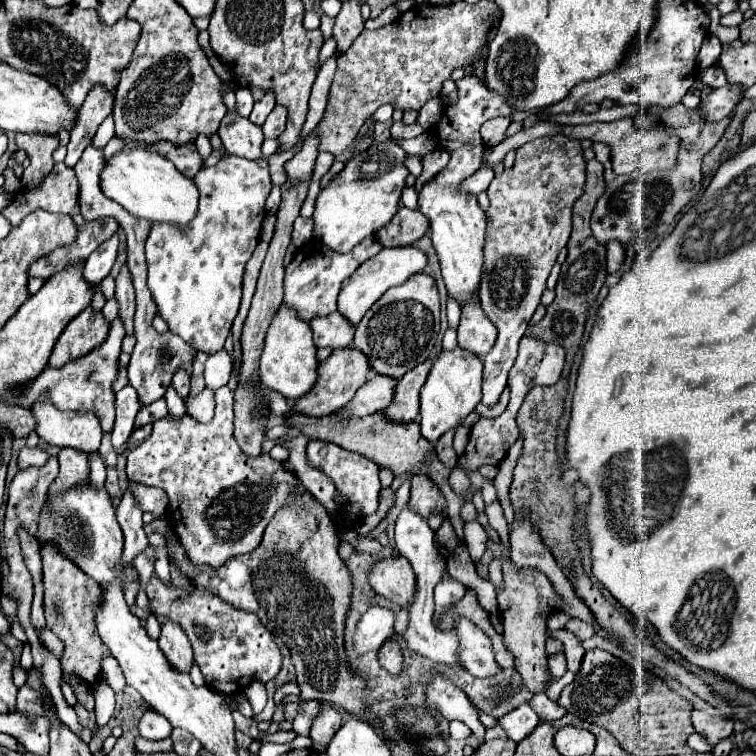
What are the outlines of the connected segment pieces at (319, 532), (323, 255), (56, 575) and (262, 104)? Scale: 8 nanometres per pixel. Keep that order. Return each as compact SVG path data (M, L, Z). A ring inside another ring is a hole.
M304 489L304 509L292 509L292 505L280 509L268 523L258 549L229 559L218 571L208 567L196 569L188 557L184 557L178 539L168 549L174 551L174 561L186 577L218 593L226 603L256 613L278 637L284 635L296 665L302 699L330 701L354 715L364 715L368 713L364 705L368 685L364 677L350 671L344 655L344 619L350 605L352 581L346 565L338 557L338 545L336 525L316 497Z
M366 237L360 245L356 245L348 253L336 253L322 245L320 241L312 239L304 247L296 251L296 257L286 267L284 275L284 303L294 307L298 311L298 317L304 321L310 321L314 317L322 317L336 311L336 297L340 291L340 285L346 277L354 273L354 269L360 267L366 259L374 257L380 251L380 243L374 237Z
M52 545L42 547L42 573L44 573L44 613L46 613L46 625L50 631L54 631L62 643L64 643L64 655L60 659L64 679L68 681L70 675L76 675L80 679L86 679L92 683L100 675L100 661L104 655L108 655L108 647L100 641L94 625L94 613L100 605L102 587L84 575L72 561L68 561L62 553L58 553ZM54 607L62 609L62 615L54 615Z
M272 91L264 93L264 97L260 101L254 103L254 109L252 109L252 115L250 115L250 121L256 123L256 125L262 125L270 113L270 109L276 105L276 95Z

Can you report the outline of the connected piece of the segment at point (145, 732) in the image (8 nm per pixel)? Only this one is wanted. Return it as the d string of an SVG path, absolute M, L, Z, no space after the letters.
M146 711L144 717L140 719L138 723L138 731L144 739L152 739L152 741L158 741L158 739L166 739L170 737L172 733L172 725L156 711Z

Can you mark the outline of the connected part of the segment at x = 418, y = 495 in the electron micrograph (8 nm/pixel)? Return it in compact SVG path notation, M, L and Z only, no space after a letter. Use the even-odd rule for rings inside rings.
M416 473L412 477L410 503L428 521L428 525L432 529L438 529L448 517L444 495L442 495L438 483L426 473Z

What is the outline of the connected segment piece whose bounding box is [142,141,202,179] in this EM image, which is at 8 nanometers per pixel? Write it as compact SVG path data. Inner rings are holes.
M160 141L158 145L142 145L148 149L156 149L156 151L166 151L166 157L176 165L176 169L180 173L184 173L186 177L194 177L200 169L202 169L202 159L196 151L194 145L184 145L184 147L176 147L174 143L168 141Z

